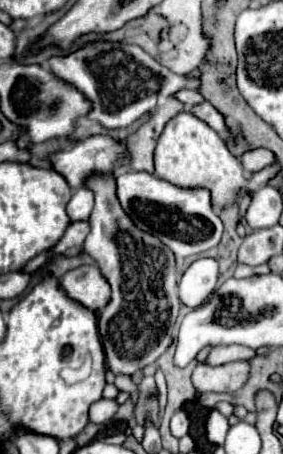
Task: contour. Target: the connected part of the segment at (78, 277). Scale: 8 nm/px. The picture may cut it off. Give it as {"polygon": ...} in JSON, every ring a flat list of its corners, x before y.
{"polygon":[[81,265,67,271,61,277,61,287,73,301,91,311,101,311,109,301,109,283,95,265]]}

